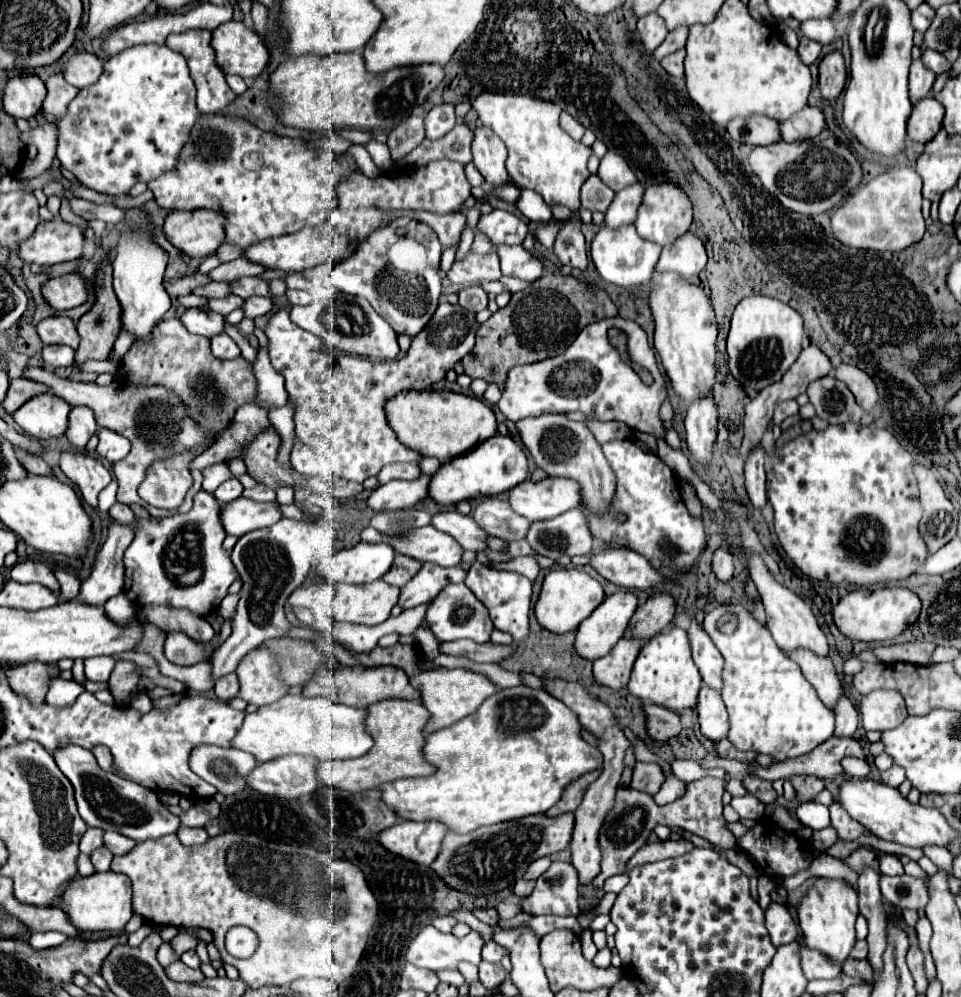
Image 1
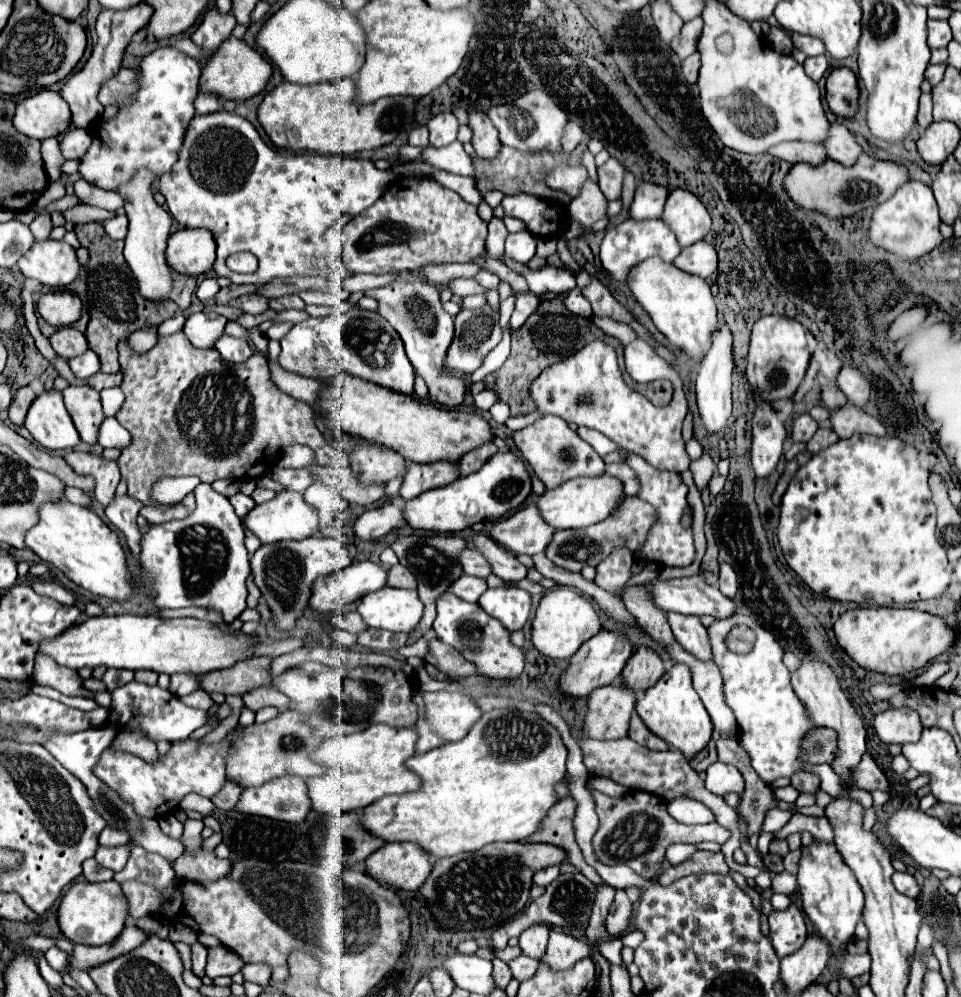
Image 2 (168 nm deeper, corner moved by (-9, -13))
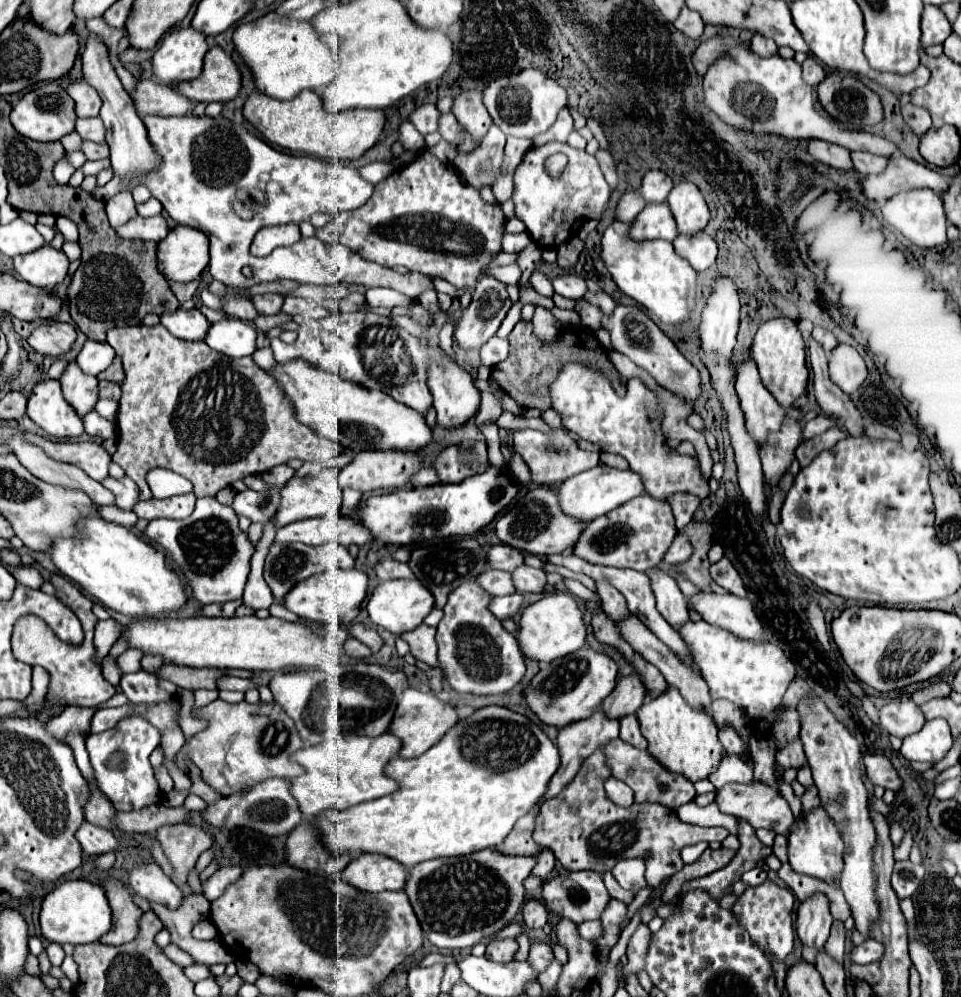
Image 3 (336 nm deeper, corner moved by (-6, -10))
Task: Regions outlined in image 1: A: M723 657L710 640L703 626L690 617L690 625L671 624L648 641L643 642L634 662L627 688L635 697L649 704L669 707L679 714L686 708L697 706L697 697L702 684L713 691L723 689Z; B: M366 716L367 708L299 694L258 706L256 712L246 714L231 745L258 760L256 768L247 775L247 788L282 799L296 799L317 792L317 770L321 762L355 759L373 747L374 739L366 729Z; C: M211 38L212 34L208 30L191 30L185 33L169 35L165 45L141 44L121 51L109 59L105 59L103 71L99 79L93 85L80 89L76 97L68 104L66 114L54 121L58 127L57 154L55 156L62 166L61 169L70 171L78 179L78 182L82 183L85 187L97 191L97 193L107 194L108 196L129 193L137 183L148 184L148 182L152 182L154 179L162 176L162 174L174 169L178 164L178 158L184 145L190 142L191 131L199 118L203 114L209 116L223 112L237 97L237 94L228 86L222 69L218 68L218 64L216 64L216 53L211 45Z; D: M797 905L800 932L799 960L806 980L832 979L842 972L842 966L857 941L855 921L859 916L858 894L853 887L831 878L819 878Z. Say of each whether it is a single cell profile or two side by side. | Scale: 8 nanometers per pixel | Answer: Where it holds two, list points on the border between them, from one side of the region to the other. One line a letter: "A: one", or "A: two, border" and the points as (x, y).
A: two, border (685, 626), (692, 660), (703, 683)
B: two, border (320, 762), (312, 754), (292, 753), (277, 756), (258, 764)
C: two, border (165, 45), (176, 50), (185, 60), (196, 90), (194, 101), (202, 114)
D: two, border (802, 945), (816, 949), (831, 962), (841, 966)

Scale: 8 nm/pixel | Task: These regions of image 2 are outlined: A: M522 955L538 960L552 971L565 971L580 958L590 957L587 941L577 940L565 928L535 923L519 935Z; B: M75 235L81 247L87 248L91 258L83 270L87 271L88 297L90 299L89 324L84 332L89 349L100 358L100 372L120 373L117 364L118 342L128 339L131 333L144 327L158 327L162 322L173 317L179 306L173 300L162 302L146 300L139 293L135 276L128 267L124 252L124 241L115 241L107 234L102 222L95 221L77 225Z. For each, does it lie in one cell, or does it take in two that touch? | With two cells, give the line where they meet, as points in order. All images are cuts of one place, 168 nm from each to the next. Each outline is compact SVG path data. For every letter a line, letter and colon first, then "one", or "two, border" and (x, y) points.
A: two, border (551, 927), (548, 931), (544, 952), (538, 960)
B: one

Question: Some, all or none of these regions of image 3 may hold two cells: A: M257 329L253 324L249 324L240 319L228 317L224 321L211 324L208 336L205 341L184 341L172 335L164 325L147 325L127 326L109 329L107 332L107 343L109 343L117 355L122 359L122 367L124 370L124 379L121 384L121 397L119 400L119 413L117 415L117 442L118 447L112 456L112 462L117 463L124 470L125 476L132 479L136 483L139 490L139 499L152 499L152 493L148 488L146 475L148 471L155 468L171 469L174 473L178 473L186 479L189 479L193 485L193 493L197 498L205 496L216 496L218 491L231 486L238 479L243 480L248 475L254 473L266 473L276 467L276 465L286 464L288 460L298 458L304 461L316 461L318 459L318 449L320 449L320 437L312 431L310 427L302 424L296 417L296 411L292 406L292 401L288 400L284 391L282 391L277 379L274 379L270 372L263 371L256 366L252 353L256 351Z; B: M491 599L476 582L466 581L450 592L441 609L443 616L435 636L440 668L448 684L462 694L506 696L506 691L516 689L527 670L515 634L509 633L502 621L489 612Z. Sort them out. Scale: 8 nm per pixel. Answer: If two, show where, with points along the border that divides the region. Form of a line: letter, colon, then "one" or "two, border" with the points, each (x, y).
A: two, border (205, 341), (211, 348), (226, 356), (232, 358), (250, 356)
B: one

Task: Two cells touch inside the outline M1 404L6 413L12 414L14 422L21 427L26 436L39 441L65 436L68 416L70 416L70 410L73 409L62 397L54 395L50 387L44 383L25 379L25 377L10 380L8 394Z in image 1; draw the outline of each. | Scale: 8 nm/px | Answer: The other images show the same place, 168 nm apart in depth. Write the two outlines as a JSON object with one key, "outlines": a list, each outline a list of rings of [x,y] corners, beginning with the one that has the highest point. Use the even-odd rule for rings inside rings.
{"outlines":[[[[25,377],[15,378],[10,380],[8,394],[1,404],[6,413],[14,414],[29,399],[49,392],[51,392],[50,387],[44,383],[37,383]]],[[[44,393],[29,399],[12,414],[14,422],[35,440],[65,436],[72,406],[54,393]]]]}

